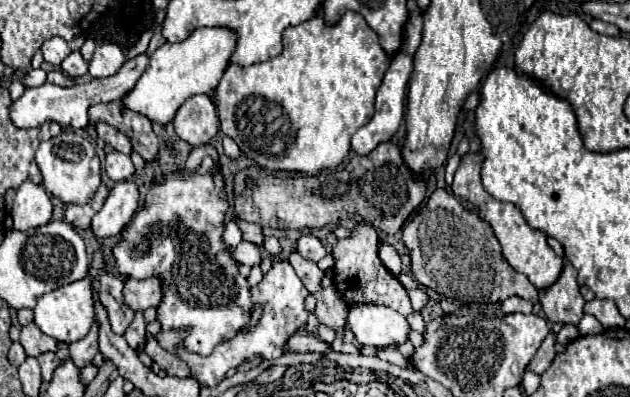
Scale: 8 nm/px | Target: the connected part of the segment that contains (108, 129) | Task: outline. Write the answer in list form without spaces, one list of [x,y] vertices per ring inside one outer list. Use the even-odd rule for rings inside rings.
[[[96,122],[94,126],[96,126],[96,134],[98,134],[98,138],[100,138],[104,144],[112,146],[112,148],[114,148],[114,150],[118,150],[118,152],[130,154],[132,146],[130,146],[128,136],[124,136],[120,130],[116,130],[114,126],[104,124],[104,122]]]

